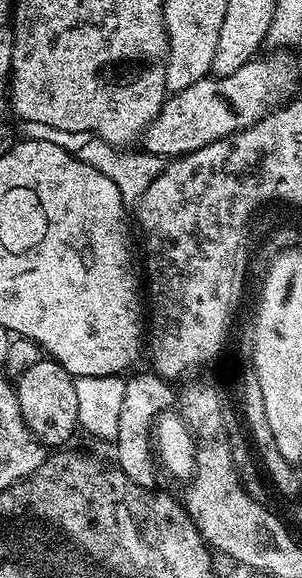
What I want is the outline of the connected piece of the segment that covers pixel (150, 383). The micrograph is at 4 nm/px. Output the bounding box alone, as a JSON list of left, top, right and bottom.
[116,371,176,489]

